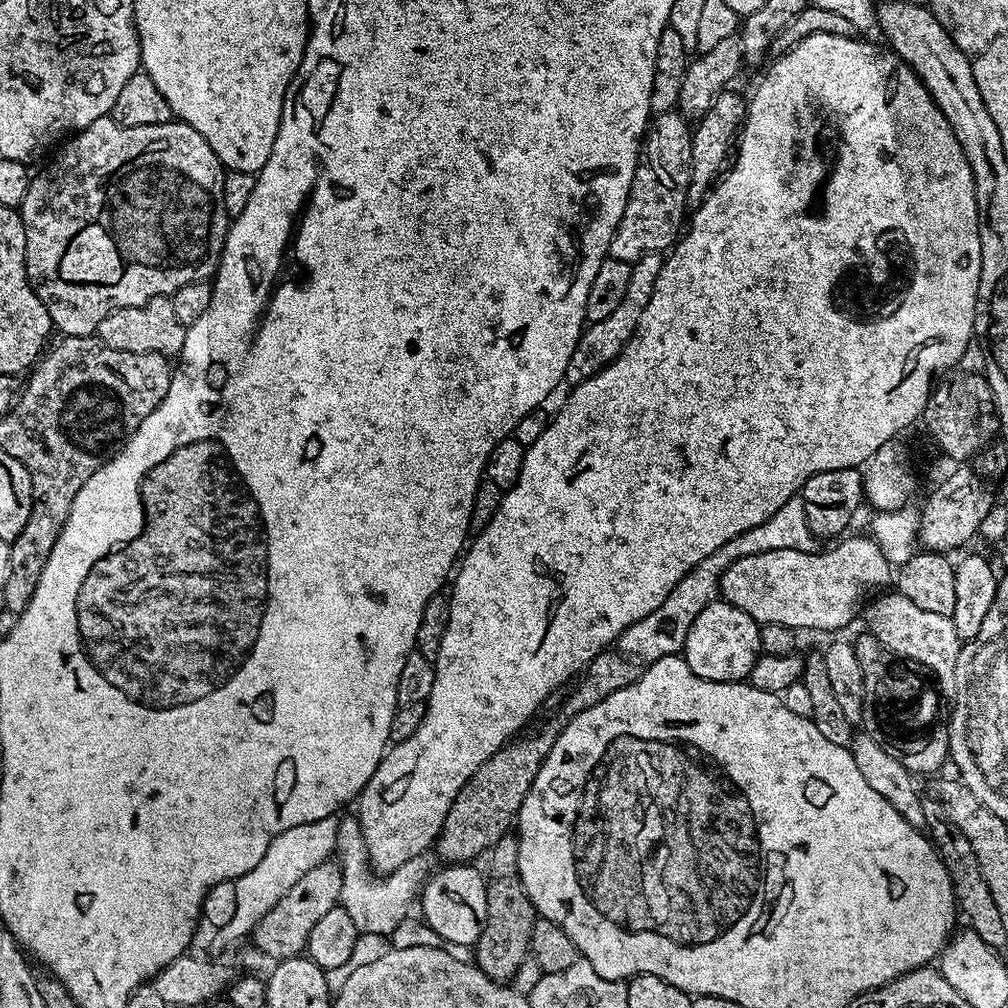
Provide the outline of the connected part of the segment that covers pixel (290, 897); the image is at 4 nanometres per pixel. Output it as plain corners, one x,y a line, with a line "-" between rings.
331,859
314,866
295,883
285,897
256,924
254,931
255,947
265,957
276,956
277,961
288,960
301,955
307,949
310,930
322,917
338,907
342,894
342,870
339,863

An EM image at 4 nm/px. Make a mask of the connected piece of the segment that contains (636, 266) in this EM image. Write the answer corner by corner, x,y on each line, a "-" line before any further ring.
658,252
646,254
642,259
635,261
630,270
630,280
626,285
626,296
618,302
616,309
602,322
588,324
581,331
578,342
574,346
574,354
564,371
564,380
575,386
586,378
598,374
609,362
626,346
626,342
634,334
638,326
638,318
642,318
642,310
646,310
646,302
650,302
650,294
654,294
654,282
658,282
658,274
664,265
664,256

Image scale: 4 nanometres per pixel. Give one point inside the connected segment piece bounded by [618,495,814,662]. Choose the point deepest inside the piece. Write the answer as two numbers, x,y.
663,632

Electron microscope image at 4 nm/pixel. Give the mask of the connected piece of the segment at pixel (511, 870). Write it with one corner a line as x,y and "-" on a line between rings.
509,834
498,838
498,842
486,853
486,906
485,922
481,934
476,940
474,951
476,957
472,957
473,949
464,944
456,944
446,940
434,931
421,917
410,914
398,924
392,935
393,947
408,949
410,946
427,946
430,949
441,949
450,958
458,962
474,963
491,980
512,982
516,979
518,966
522,966
524,960
529,959
528,943
530,942
530,930
534,930
534,922
538,918
536,908
530,902
526,890
520,881
518,870
518,839

